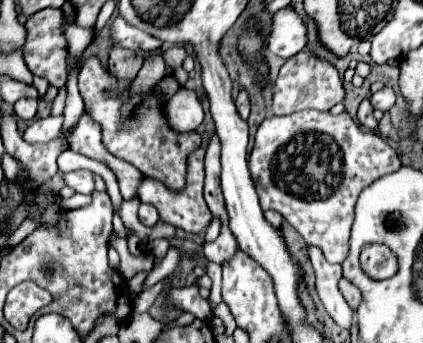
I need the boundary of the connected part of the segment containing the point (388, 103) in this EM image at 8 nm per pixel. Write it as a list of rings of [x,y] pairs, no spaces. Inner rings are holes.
[[[382,88],[380,92],[372,94],[372,106],[376,110],[382,110],[382,112],[388,112],[396,102],[396,96],[392,92],[392,88]]]

